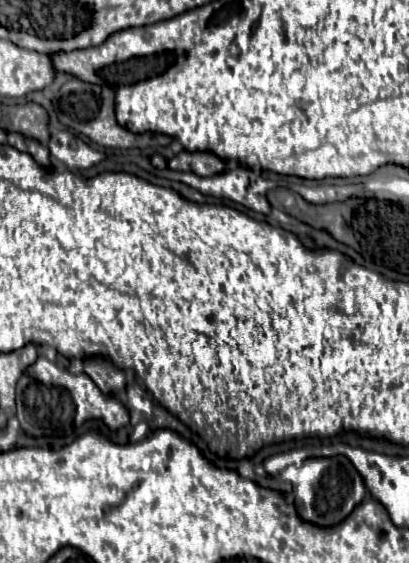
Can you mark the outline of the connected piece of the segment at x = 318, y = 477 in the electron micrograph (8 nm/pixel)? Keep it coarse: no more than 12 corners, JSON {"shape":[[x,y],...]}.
{"shape":[[312,457],[294,483],[302,519],[332,527],[366,497],[348,457]]}

